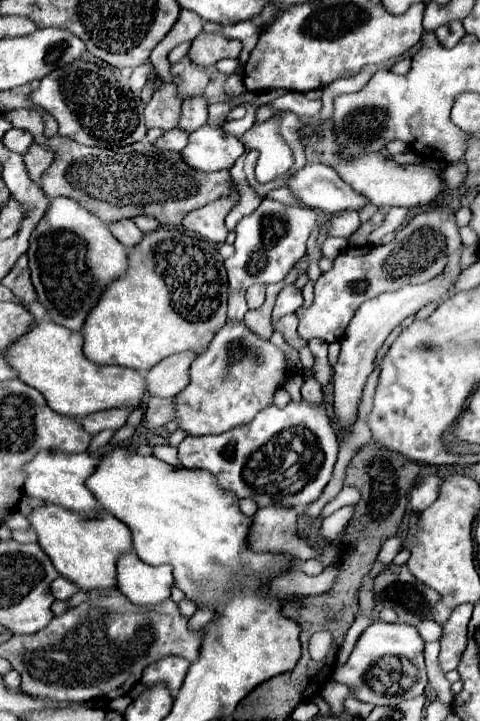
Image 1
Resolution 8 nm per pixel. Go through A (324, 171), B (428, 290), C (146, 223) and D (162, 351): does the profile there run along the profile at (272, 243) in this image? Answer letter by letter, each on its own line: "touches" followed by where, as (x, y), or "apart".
A: touches (315, 210)
B: apart
C: apart
D: touches (226, 274)

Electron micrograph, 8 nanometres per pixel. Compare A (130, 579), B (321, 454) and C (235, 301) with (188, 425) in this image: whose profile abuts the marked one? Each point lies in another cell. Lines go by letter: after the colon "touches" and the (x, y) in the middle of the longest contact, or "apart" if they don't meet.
A: apart
B: touches (233, 427)
C: touches (235, 320)

